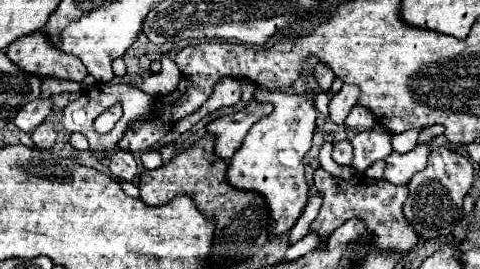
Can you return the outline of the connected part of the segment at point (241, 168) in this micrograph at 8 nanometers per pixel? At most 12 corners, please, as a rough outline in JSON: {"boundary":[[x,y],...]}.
{"boundary":[[257,87],[273,111],[229,161],[231,187],[269,209],[269,231],[291,231],[309,201],[303,157],[315,97]]}

